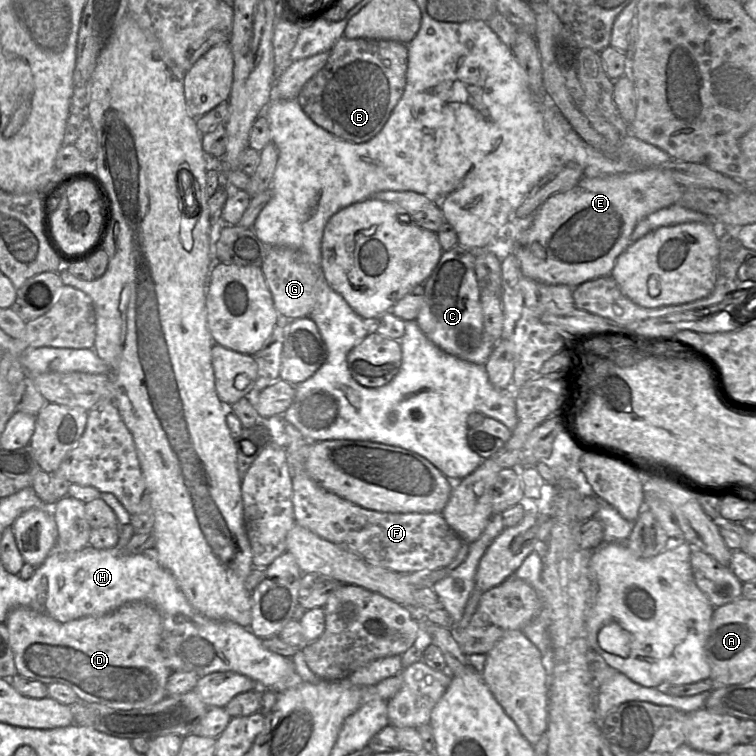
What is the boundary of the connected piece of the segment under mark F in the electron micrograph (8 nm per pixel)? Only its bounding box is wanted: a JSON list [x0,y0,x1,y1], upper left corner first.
[284,419,462,574]

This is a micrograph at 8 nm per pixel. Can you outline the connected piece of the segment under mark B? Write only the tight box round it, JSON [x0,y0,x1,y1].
[297,40,408,143]

